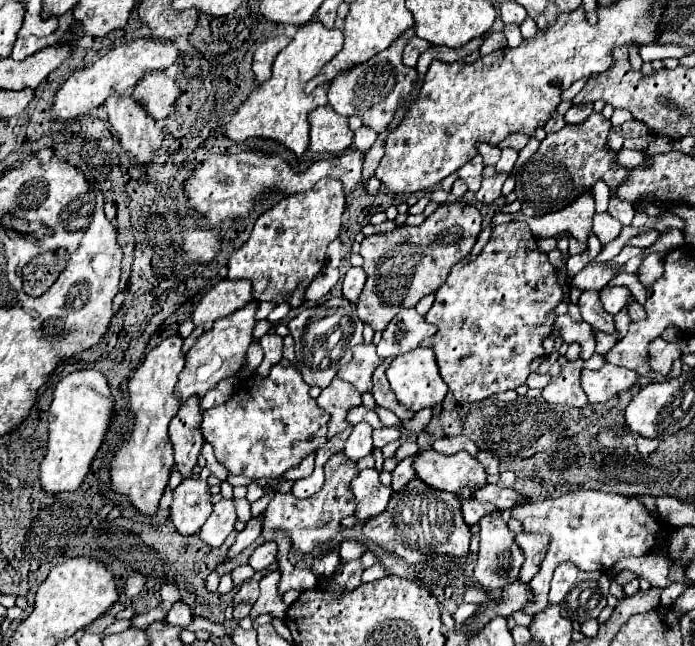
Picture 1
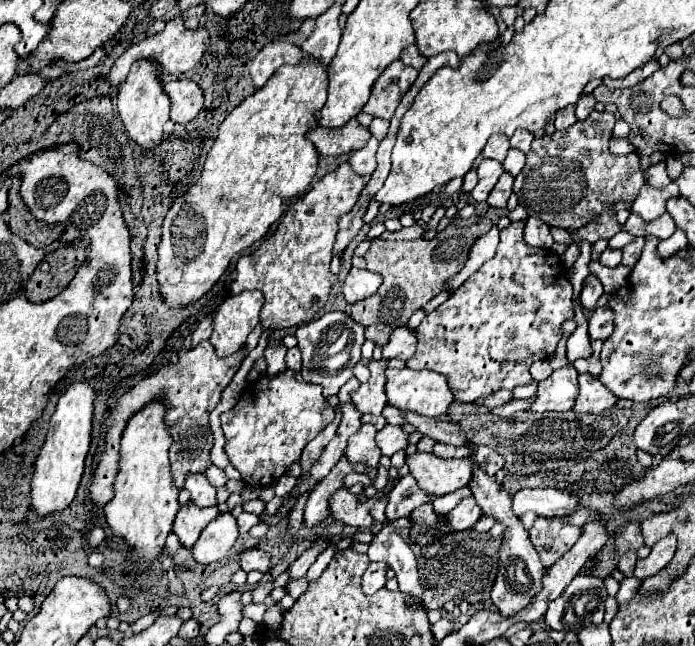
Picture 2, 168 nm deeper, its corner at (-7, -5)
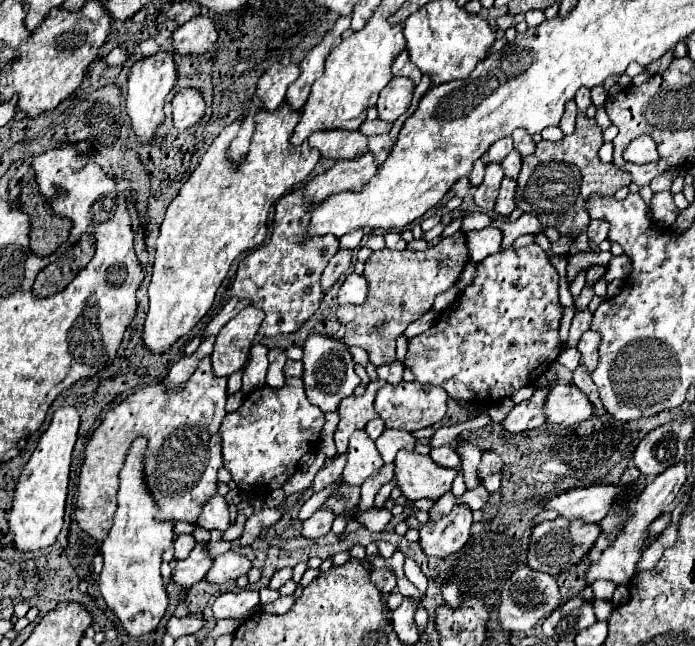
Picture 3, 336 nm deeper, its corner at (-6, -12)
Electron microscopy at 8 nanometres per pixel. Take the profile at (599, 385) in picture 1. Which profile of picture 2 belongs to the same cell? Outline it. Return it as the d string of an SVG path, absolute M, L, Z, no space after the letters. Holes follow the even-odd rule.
M588 373L578 375L578 385L580 393L572 407L572 411L576 413L600 413L618 401L616 397L612 397L612 393L608 393L608 389L604 389L604 385L600 385L600 379Z

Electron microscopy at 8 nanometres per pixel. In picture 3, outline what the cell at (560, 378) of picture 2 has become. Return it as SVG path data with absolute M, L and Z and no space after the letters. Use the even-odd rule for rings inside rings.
M537 388L535 394L529 400L523 400L521 404L517 404L511 414L503 420L505 430L509 432L525 432L525 430L533 430L545 424L543 420L543 400L547 400L547 392L551 392L549 388Z

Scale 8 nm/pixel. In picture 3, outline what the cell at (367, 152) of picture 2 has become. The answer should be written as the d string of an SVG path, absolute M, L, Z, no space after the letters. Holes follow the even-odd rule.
M389 134L371 136L371 138L369 138L369 152L375 156L375 164L377 164L377 166L381 166L381 164L385 162L385 158L389 156L389 150L391 150Z

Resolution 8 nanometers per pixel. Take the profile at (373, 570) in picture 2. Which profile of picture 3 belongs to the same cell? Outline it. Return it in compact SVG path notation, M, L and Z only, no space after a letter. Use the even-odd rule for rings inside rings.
M373 570L371 572L371 584L375 584L375 588L379 588L383 594L391 594L391 590L395 588L395 574L391 570Z

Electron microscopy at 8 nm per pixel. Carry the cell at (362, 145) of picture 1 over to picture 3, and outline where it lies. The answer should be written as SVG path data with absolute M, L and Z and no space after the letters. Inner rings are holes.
M377 118L377 120L373 120L373 122L365 122L359 130L361 130L365 136L379 136L379 134L387 134L387 132L391 130L391 124Z

